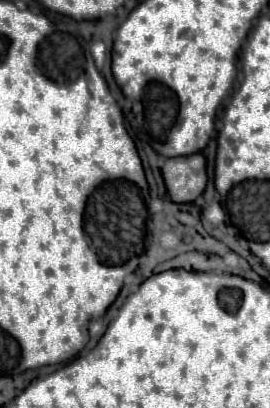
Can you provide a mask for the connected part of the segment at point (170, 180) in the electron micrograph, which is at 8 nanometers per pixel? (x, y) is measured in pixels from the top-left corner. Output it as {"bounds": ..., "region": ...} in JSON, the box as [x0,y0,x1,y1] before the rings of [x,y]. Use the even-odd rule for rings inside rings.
{"bounds":[162,153,206,203],"region":[[[202,153],[190,157],[172,157],[164,163],[162,177],[174,203],[194,203],[206,187],[206,159]]]}

